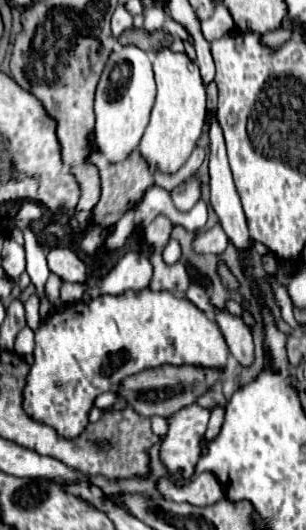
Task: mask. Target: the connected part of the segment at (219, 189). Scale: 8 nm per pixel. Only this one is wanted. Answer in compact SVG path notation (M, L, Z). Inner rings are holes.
M212 116L210 126L208 126L208 138L210 138L210 146L208 146L208 172L210 172L210 204L214 208L214 212L220 218L220 224L224 228L224 232L228 234L228 238L234 242L234 246L238 246L240 250L248 250L252 246L248 228L246 228L246 218L244 218L244 210L232 180L232 172L228 166L228 158L226 158L226 146L224 146L224 136L222 136L222 128L216 120L216 116Z

